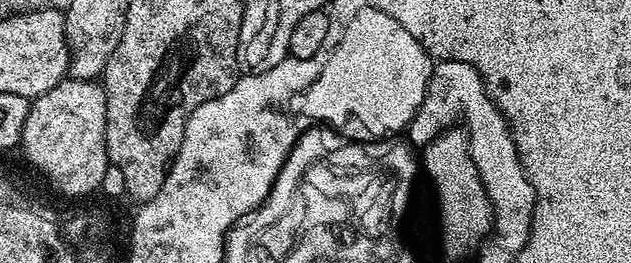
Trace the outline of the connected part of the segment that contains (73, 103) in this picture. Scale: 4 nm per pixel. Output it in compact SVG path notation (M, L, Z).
M66 77L59 85L55 85L55 89L32 100L19 147L20 150L25 150L30 165L38 167L63 194L89 195L102 186L104 175L111 166L107 151L106 129L107 97L104 86L97 81Z

